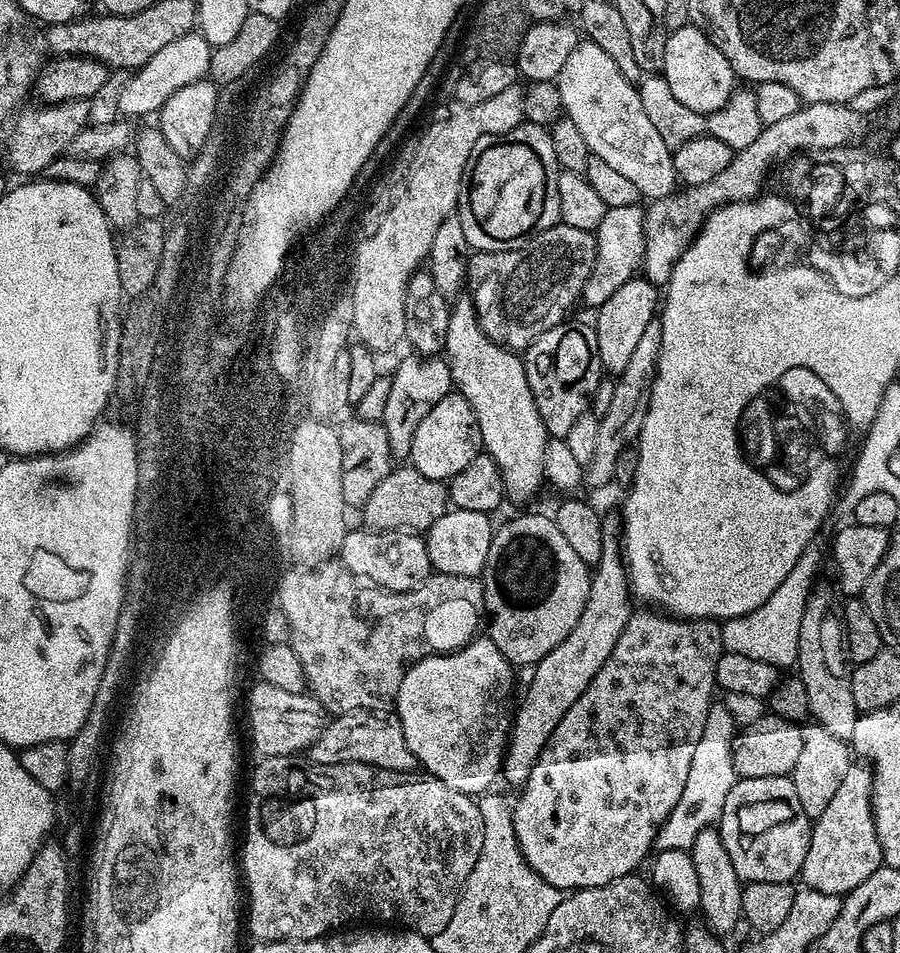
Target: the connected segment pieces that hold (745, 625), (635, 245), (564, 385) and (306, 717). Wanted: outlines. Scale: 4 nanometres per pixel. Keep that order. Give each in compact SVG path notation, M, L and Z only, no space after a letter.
M796 567L782 582L782 586L778 586L778 590L774 590L774 594L770 594L762 606L758 606L758 610L748 616L723 621L720 637L727 651L746 654L746 658L758 658L758 662L770 662L777 666L797 663L799 627L802 625L805 603L810 596L808 587L812 584L812 572L804 567Z
M613 203L606 210L602 222L595 230L596 257L588 284L582 293L582 304L591 310L598 310L618 286L637 275L644 258L644 214L645 209L636 204Z
M565 322L554 326L554 330L546 330L523 349L522 359L524 369L526 370L526 382L530 382L530 394L534 398L534 406L538 406L538 414L546 426L549 437L564 438L567 437L570 426L582 416L584 412L589 411L592 395L600 388L600 364L602 357L598 354L598 338L596 329L591 323L572 324Z
M256 682L248 692L248 732L261 757L295 757L303 753L320 737L325 723L325 705L315 695L304 692L289 694L286 690L278 690L278 686L263 682Z

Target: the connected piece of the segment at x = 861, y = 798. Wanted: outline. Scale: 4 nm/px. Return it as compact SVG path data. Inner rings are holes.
M852 763L850 770L846 770L842 777L834 798L830 798L831 810L820 815L811 825L806 858L799 874L799 879L804 880L802 884L805 889L840 898L866 882L866 878L870 878L870 874L884 864L872 813L872 774L867 763ZM856 808L860 808L860 812Z

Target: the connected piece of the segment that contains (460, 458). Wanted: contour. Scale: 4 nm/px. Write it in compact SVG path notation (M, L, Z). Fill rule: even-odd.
M453 390L445 394L442 402L434 405L434 410L430 410L422 422L418 422L418 430L414 430L410 464L426 474L426 478L448 482L458 473L464 472L466 466L470 466L470 462L474 462L474 458L481 455L481 452L478 418L468 399Z

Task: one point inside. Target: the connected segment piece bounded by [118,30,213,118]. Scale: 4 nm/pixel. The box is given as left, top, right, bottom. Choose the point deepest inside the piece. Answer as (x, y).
(187, 59)

